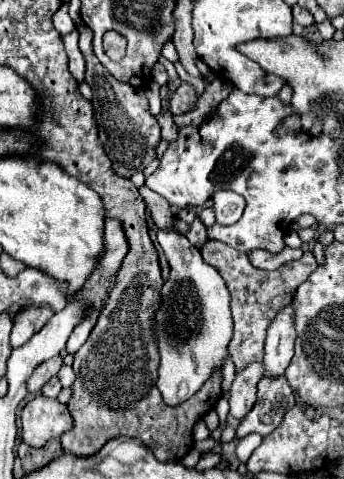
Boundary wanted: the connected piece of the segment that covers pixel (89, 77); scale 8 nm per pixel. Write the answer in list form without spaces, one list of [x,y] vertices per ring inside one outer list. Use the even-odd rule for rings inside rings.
[[[78,23],[76,29],[80,31],[80,51],[86,59],[86,83],[92,87],[92,105],[96,111],[100,141],[112,161],[116,175],[132,177],[136,171],[144,171],[146,165],[156,159],[156,147],[160,143],[158,121],[148,111],[144,89],[132,89],[132,85],[114,79],[92,51],[92,31],[84,23]]]

